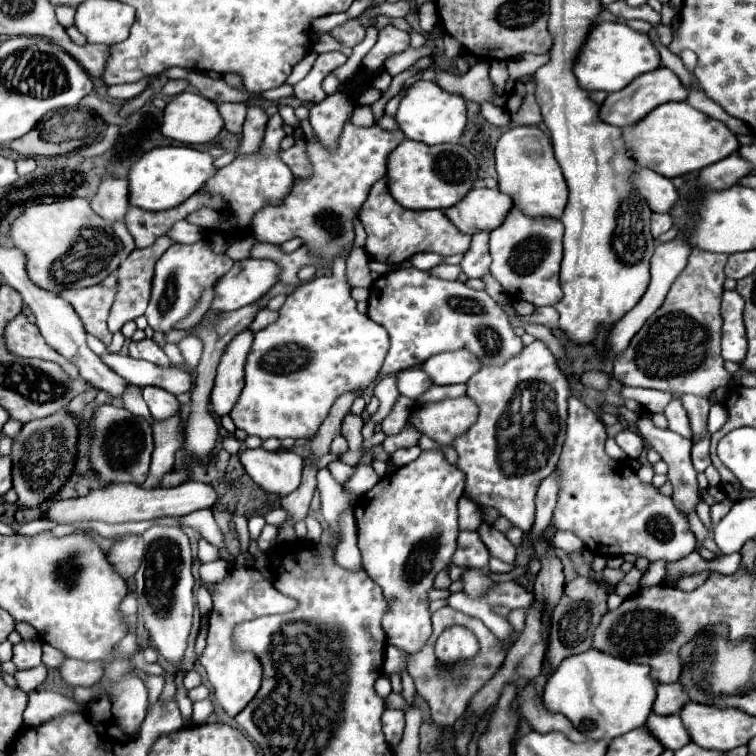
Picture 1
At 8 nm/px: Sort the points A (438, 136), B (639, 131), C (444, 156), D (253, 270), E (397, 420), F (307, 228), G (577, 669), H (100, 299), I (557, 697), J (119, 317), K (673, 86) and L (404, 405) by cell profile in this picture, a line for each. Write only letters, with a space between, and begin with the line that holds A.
A
B
C
D
E L
F
G I
H
J
K

